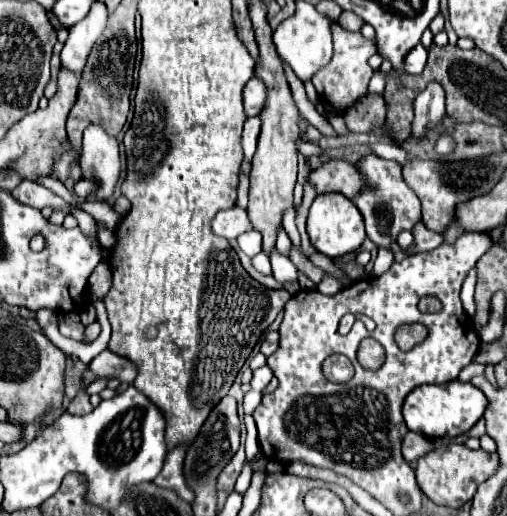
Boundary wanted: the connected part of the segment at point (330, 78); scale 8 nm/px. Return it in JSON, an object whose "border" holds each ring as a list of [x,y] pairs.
{"border":[[[332,23],[332,39],[334,39],[334,57],[324,69],[320,69],[312,77],[312,83],[318,91],[318,97],[328,101],[330,107],[334,107],[336,111],[348,111],[366,95],[368,81],[374,75],[372,67],[368,65],[368,59],[376,53],[376,47],[372,47],[374,43],[370,39],[364,39],[360,31],[356,33],[346,31],[338,23]]]}

